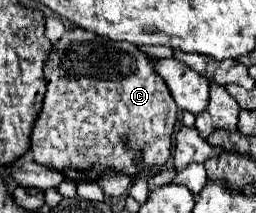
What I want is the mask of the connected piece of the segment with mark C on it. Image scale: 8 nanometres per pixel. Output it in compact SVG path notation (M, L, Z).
M74 27L68 29L44 63L46 95L42 111L38 113L32 129L30 151L38 165L60 171L66 179L76 183L98 181L106 171L122 173L134 179L138 173L160 169L172 149L172 133L178 107L154 69L154 59L126 41L110 41L92 31Z

